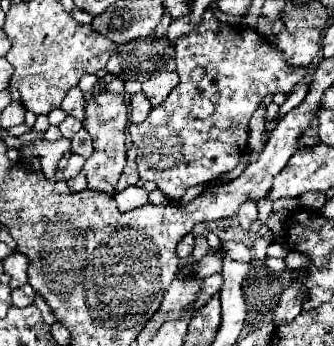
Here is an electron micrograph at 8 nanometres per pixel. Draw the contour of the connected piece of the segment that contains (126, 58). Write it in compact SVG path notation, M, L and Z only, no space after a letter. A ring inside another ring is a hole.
M153 30L133 42L119 44L105 68L111 76L121 78L123 82L145 82L153 74L175 70L175 46L169 44L167 36L157 38Z

